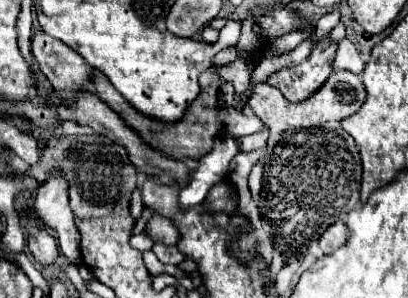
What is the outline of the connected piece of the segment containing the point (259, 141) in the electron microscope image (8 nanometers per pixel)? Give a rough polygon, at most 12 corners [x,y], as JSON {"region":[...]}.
{"region":[[268,132],[238,137],[242,153],[266,146]]}

